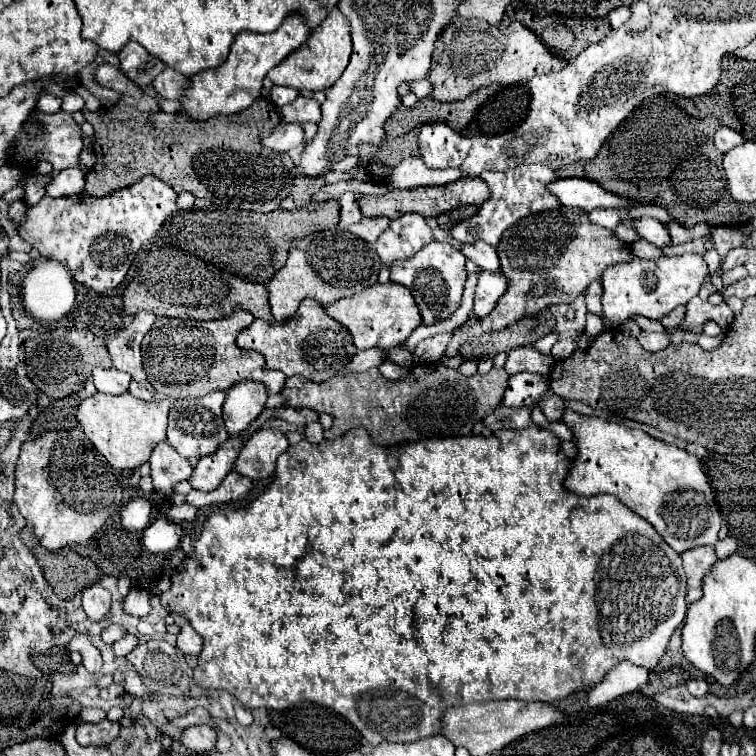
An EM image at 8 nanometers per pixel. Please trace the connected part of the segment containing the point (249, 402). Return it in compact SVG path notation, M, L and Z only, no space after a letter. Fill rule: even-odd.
M243 380L235 384L223 404L223 420L231 436L241 434L263 412L267 402L267 386L257 380Z

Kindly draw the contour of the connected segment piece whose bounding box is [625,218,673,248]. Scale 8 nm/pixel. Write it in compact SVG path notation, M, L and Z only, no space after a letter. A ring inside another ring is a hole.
M639 218L639 220L627 220L625 224L631 224L635 226L635 230L641 234L641 238L657 244L659 248L665 248L665 246L671 246L673 240L665 228L663 222L659 222L657 218Z

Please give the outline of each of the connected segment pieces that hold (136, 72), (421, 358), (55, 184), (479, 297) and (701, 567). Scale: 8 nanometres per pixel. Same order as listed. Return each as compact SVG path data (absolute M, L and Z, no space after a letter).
M127 42L123 50L119 52L119 62L123 74L139 88L145 88L151 84L151 80L165 68L165 64L151 56L141 44Z
M441 332L431 338L421 340L413 350L413 362L415 364L431 364L431 362L439 360L445 354L445 348L451 340L451 334L453 332Z
M79 168L61 170L53 174L53 182L47 186L49 196L65 196L65 194L79 194L85 186L85 174Z
M483 270L479 274L477 292L475 292L475 308L473 308L475 316L477 318L485 318L495 308L499 298L505 294L507 286L509 286L507 276L503 276L501 272L491 274L491 272Z
M699 546L693 550L687 550L683 556L683 568L687 574L687 586L689 588L701 588L703 576L711 572L711 568L717 562L717 554L713 546Z

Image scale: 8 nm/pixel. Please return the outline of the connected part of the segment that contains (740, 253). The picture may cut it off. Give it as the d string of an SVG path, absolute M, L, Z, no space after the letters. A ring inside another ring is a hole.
M743 246L731 248L731 250L727 252L727 256L723 258L723 262L721 262L721 270L723 270L723 272L729 272L731 268L741 266L745 260L747 260L747 250L745 250Z

